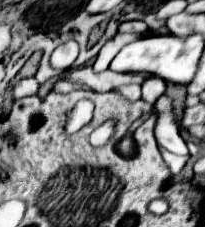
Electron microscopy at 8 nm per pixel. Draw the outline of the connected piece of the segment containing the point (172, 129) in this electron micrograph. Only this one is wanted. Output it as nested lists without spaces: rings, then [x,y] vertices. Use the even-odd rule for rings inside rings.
[[[162,95],[154,105],[158,117],[154,127],[154,137],[160,149],[166,149],[174,155],[188,155],[188,147],[180,137],[180,127],[173,112],[172,99]]]

